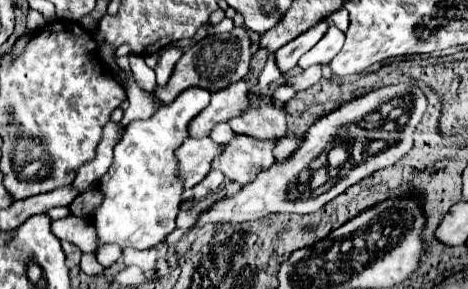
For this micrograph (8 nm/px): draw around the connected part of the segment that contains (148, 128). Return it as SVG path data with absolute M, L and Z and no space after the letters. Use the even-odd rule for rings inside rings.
M185 89L173 103L161 105L161 109L151 119L133 121L125 127L121 141L115 145L115 159L109 171L99 181L99 189L103 191L105 199L91 219L97 229L99 247L107 243L115 243L121 249L125 247L149 249L149 247L155 247L159 241L163 241L175 229L175 217L179 213L179 203L183 201L181 199L183 183L177 179L177 161L173 151L187 137L189 121L209 105L209 95L211 93L207 89Z

